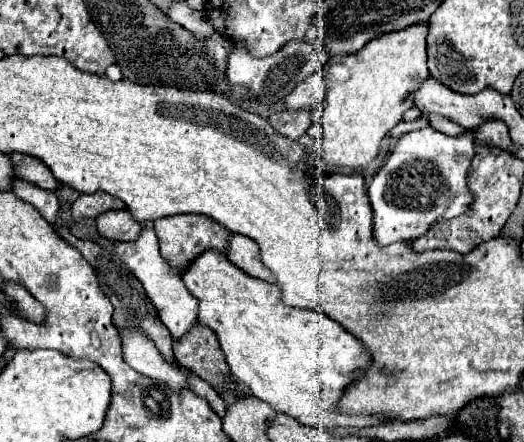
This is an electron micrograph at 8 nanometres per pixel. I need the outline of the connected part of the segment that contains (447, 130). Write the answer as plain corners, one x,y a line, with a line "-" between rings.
424,114
424,116
432,122
432,126
434,126
436,130
440,130
440,132
444,132
444,134
458,136
458,132
460,132
460,130
464,130
462,126
452,124
452,120
448,120
448,118
442,118
442,116
432,116
432,114

